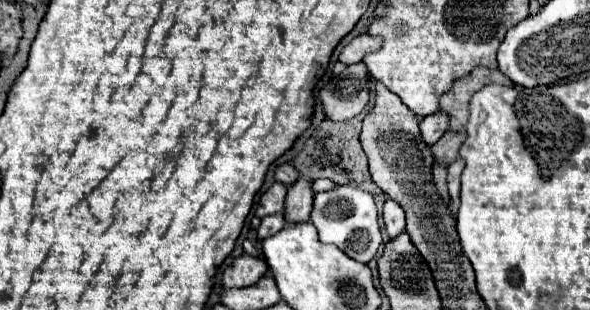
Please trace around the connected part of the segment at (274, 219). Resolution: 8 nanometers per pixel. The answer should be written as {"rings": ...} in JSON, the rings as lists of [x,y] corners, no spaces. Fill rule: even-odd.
{"rings":[[[277,213],[277,215],[269,215],[261,221],[261,227],[257,229],[257,239],[263,241],[271,235],[275,235],[277,231],[281,231],[285,227],[285,219],[283,219],[283,213]]]}

